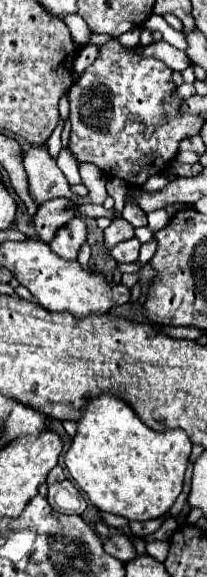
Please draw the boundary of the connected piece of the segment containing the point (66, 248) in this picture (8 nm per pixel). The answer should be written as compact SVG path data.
M75 217L73 221L65 223L57 231L57 235L51 239L49 247L59 257L65 257L65 259L73 261L73 259L77 259L77 251L85 241L87 241L87 227L85 227L83 219Z

